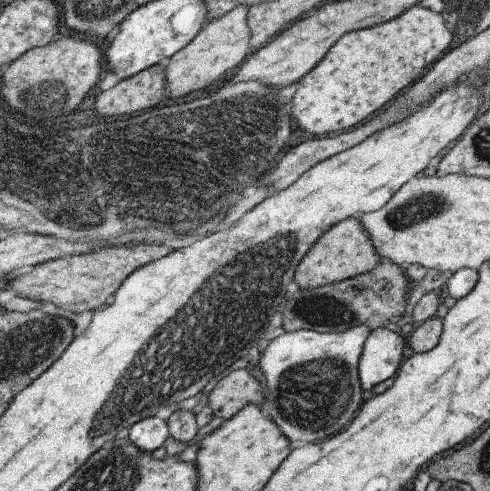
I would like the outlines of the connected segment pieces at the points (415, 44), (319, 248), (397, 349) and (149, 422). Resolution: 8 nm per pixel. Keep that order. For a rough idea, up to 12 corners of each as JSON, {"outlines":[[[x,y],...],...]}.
{"outlines":[[[414,5],[344,34],[290,103],[316,136],[362,124],[454,36]],[[360,218],[320,236],[294,281],[316,289],[371,272],[376,253]],[[386,327],[372,330],[359,361],[361,386],[394,377],[404,338]],[[154,416],[131,427],[129,442],[151,454],[170,436]]]}

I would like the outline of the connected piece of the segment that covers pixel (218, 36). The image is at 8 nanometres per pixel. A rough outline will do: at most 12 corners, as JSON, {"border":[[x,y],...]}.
{"border":[[249,6],[207,21],[163,61],[168,98],[210,88],[250,55]]}

